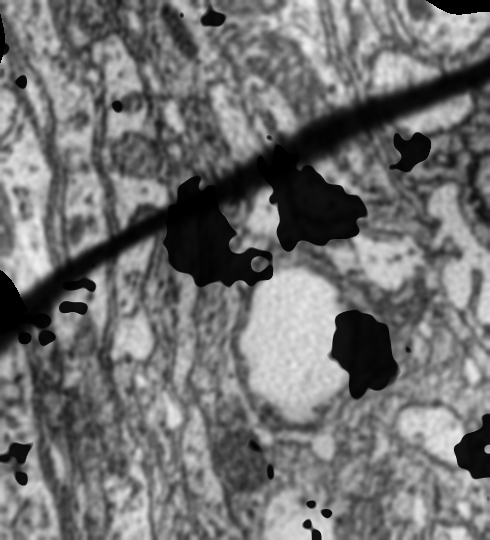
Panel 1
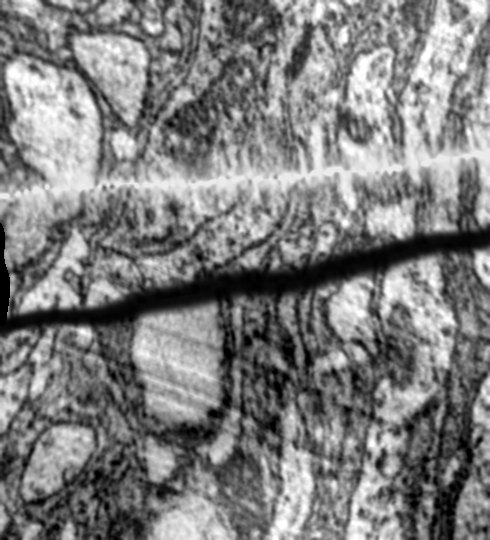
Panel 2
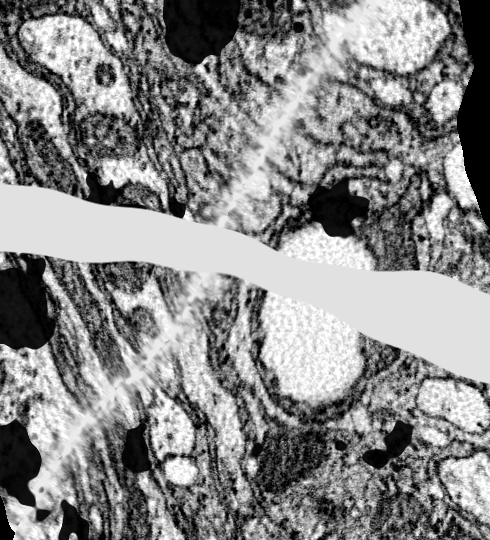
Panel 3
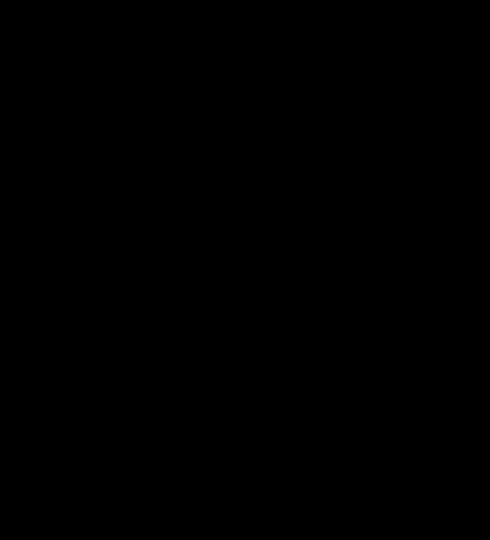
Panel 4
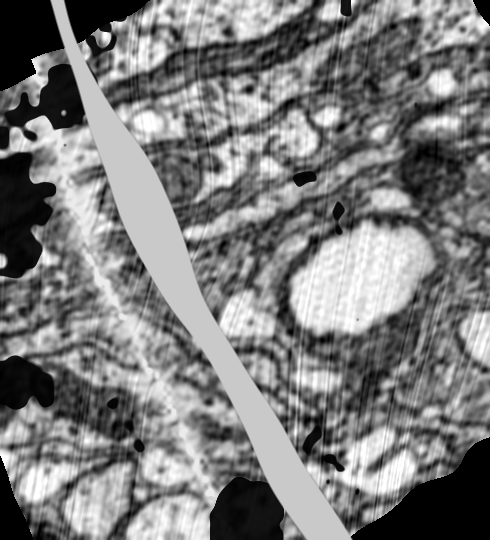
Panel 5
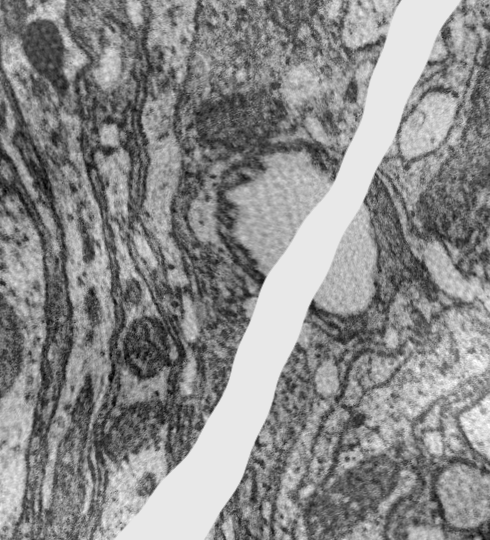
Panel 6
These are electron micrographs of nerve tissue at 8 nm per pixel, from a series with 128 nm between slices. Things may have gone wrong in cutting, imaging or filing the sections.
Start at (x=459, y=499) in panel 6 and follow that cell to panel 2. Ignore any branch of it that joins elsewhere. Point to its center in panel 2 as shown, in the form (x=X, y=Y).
(x=117, y=64)

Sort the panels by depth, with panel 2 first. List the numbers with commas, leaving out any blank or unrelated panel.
2, 1, 5, 3, 6

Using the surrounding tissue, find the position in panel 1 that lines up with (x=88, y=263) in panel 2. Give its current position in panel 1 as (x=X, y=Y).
(x=422, y=228)

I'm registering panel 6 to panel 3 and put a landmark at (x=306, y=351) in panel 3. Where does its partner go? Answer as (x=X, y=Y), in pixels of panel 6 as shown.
(x=287, y=197)

